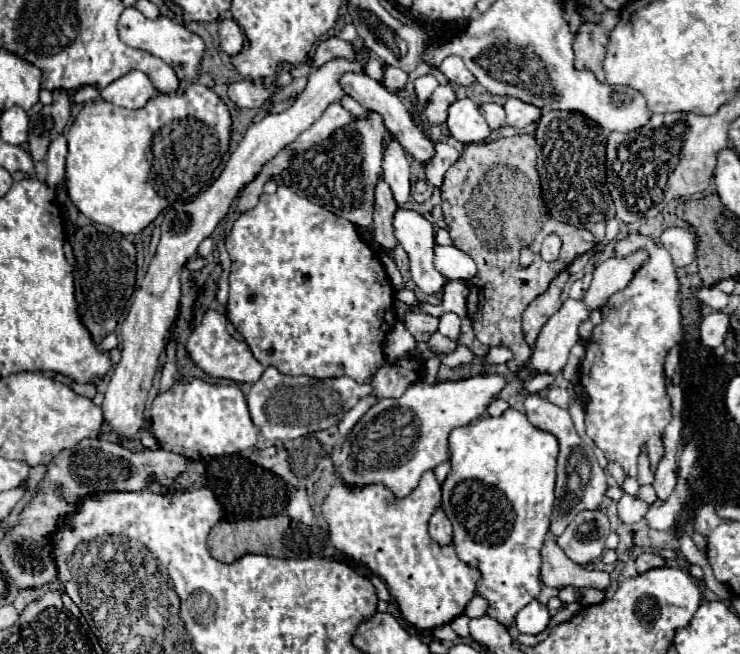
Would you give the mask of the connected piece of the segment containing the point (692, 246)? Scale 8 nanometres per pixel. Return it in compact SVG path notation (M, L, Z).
M666 229L660 237L662 247L672 255L672 261L676 267L686 267L694 259L698 237L692 229Z

